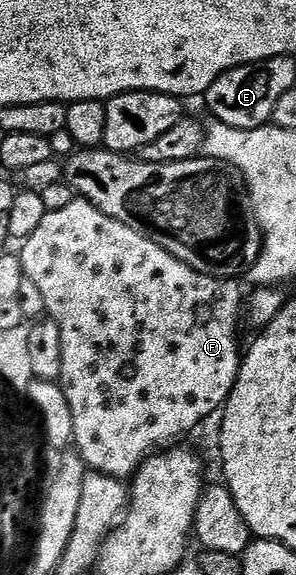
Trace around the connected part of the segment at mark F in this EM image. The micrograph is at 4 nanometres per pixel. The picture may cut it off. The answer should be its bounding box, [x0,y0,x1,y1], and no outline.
[19,197,243,481]

